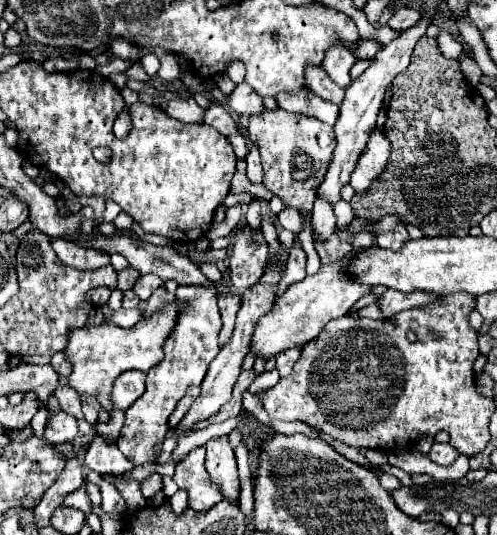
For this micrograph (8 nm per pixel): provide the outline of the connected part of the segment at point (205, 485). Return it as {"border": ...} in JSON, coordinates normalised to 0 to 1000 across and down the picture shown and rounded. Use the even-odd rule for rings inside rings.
{"border":[[[396,836],[380,843],[380,850],[368,862],[356,865],[348,888],[360,914],[380,918],[380,948],[392,955],[412,955],[429,940],[449,936],[449,925],[421,895],[408,862],[412,862],[412,836]]]}

